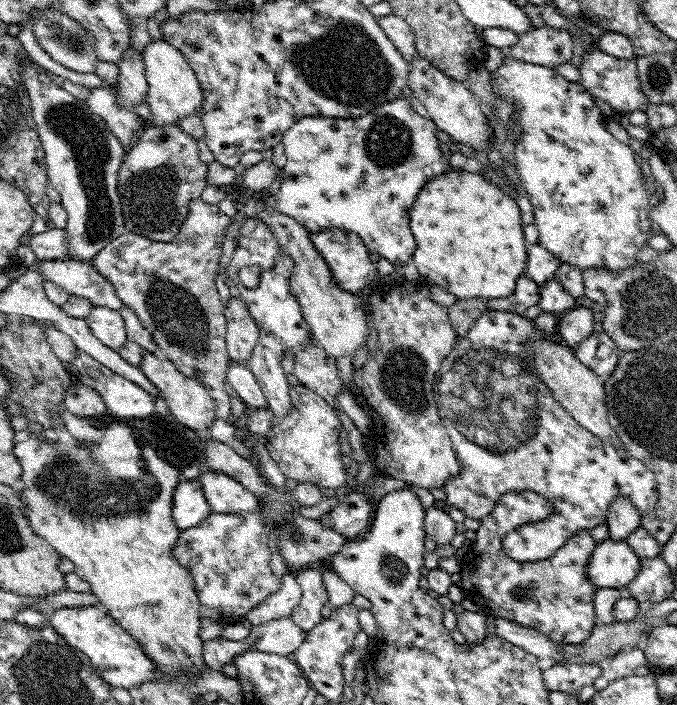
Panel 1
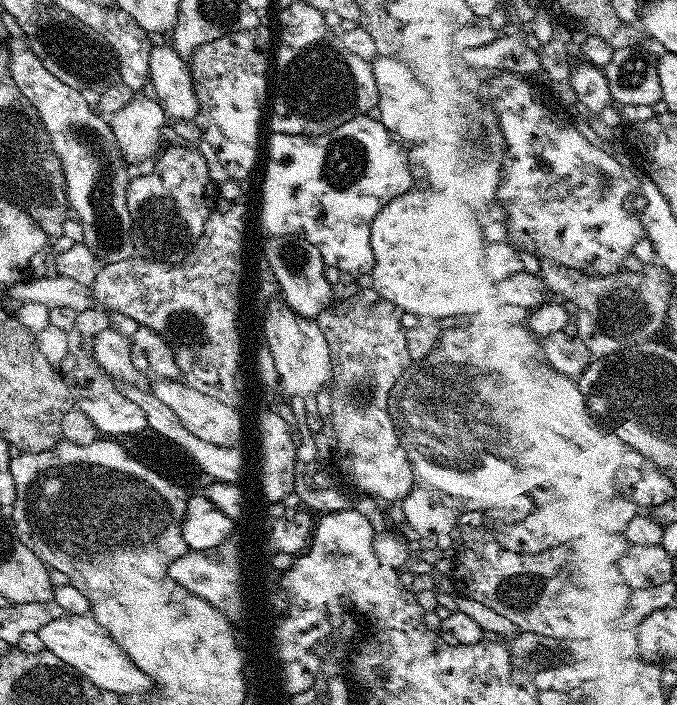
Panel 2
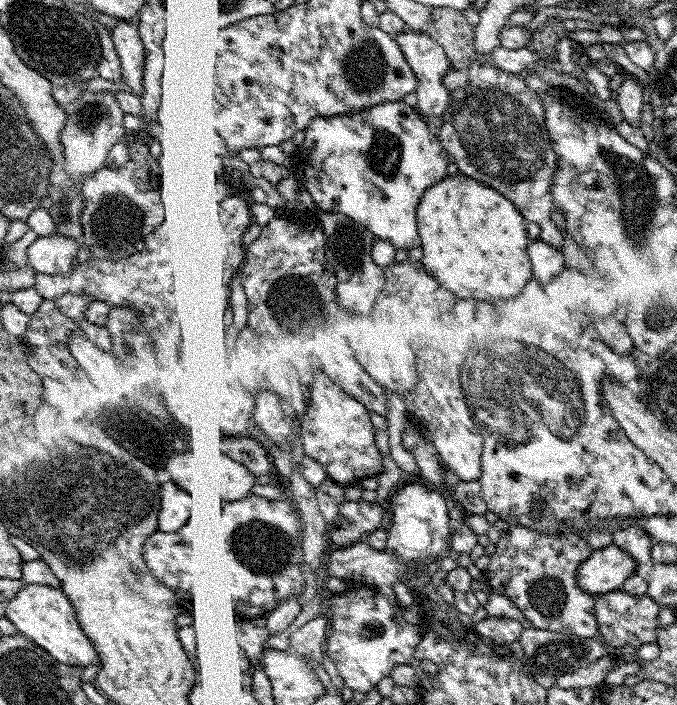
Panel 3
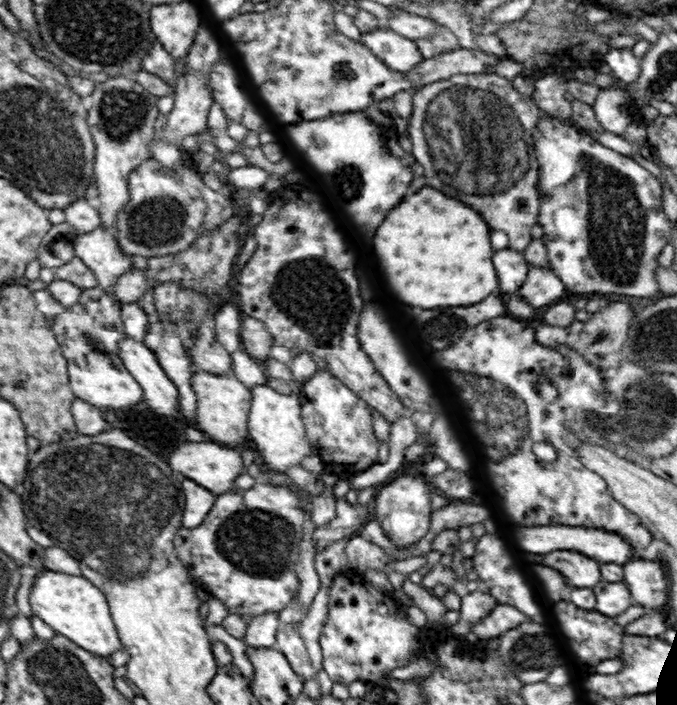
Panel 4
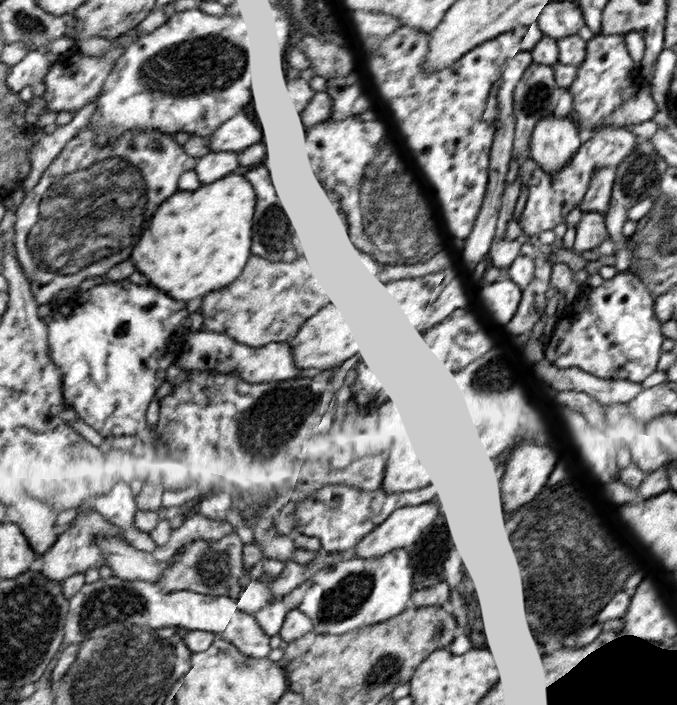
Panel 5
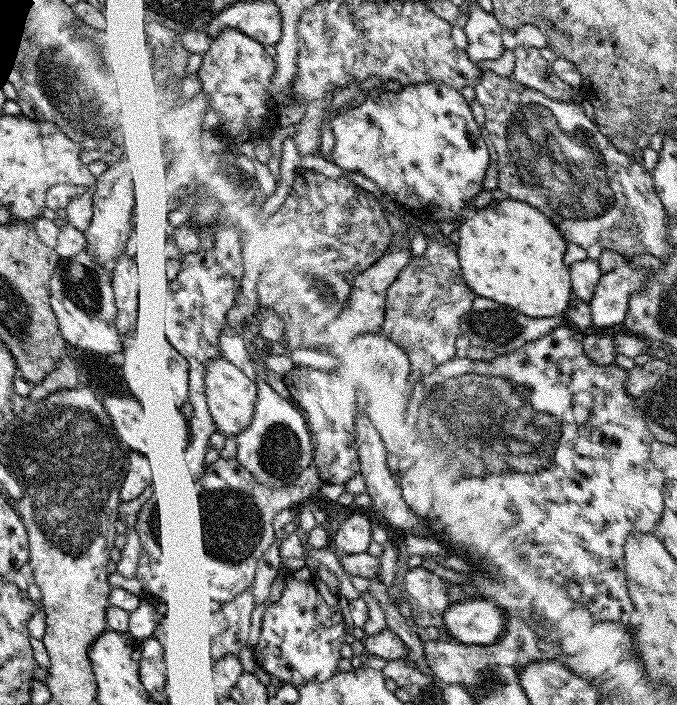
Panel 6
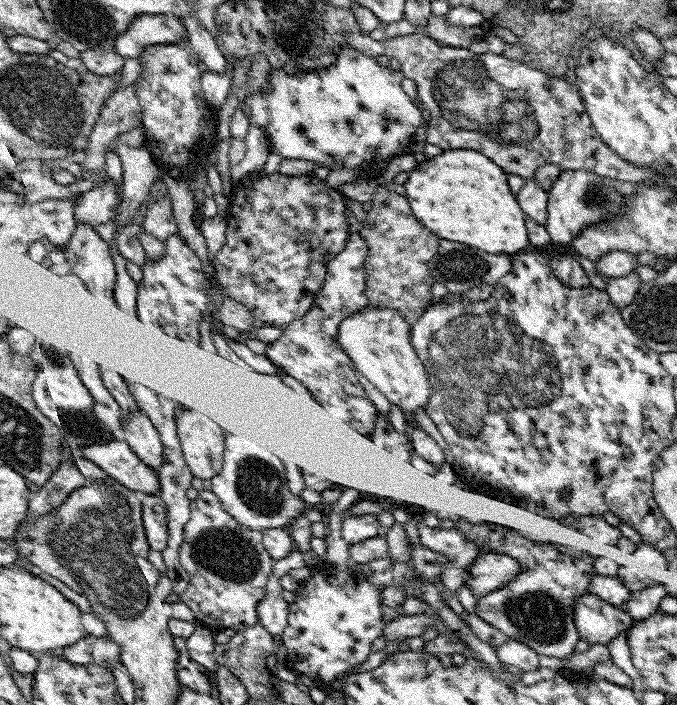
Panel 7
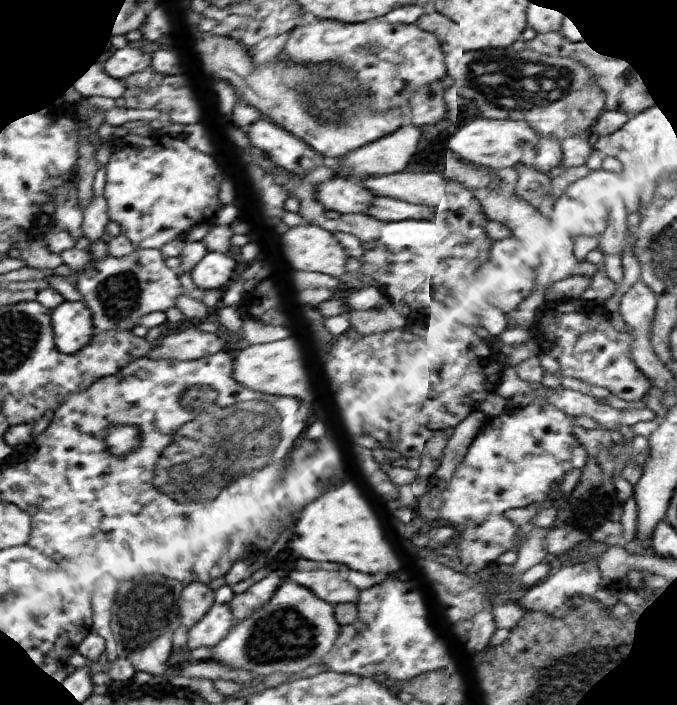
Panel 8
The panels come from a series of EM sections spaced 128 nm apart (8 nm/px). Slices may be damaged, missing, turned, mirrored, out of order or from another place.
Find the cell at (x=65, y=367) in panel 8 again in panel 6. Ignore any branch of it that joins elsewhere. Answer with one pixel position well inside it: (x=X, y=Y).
(x=489, y=670)

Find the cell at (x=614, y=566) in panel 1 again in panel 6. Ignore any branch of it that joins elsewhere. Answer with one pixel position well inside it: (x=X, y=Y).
(x=476, y=621)

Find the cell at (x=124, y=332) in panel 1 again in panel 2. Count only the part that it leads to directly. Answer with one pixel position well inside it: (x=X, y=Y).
(x=113, y=350)

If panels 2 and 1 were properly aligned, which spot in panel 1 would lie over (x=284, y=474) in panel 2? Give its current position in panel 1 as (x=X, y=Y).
(x=335, y=456)

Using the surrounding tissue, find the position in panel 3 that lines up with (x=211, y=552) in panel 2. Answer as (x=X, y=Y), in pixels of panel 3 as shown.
(x=177, y=533)

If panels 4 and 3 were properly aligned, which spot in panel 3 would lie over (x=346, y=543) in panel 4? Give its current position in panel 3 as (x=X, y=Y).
(x=358, y=549)

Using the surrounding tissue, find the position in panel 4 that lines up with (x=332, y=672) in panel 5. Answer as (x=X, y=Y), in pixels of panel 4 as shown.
(x=12, y=329)

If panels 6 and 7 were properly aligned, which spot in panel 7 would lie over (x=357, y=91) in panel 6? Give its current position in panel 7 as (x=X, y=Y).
(x=279, y=78)

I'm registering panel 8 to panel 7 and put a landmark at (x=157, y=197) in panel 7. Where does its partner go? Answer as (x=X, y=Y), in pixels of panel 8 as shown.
(x=548, y=285)

